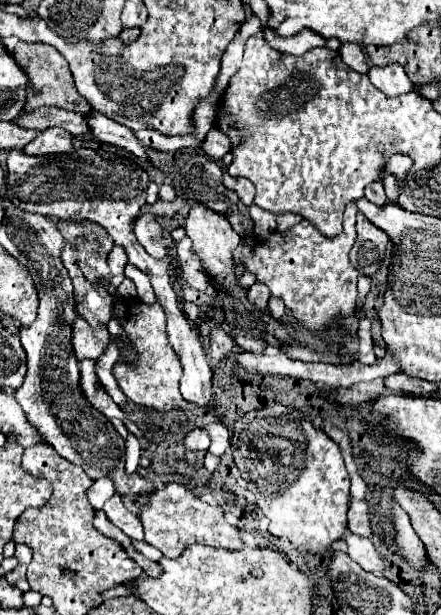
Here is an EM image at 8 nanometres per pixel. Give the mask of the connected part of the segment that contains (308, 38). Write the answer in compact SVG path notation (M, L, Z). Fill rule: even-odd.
M266 26L262 32L272 48L282 50L282 52L290 52L290 54L304 54L310 48L324 46L324 42L326 42L322 36L318 36L316 32L310 32L310 30L300 30L296 36L288 36L288 38L278 36L272 28L266 28Z

